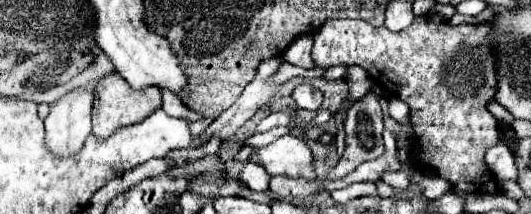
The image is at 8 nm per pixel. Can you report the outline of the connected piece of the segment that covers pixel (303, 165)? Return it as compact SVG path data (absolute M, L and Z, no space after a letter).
M282 135L266 147L258 147L250 161L260 163L270 175L288 175L288 177L306 177L316 179L312 169L312 153L308 145L294 135Z

